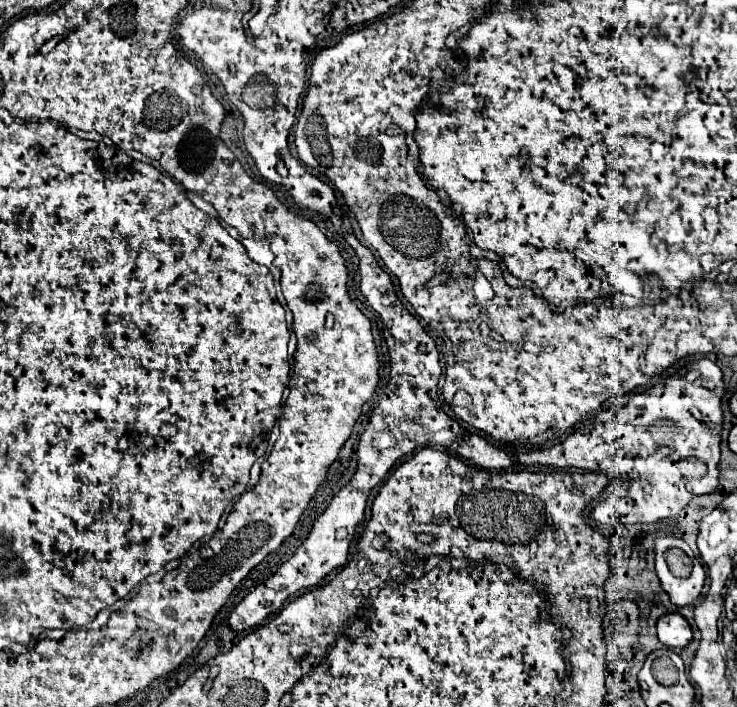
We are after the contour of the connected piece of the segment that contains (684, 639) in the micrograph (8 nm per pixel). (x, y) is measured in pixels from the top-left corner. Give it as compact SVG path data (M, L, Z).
M666 614L658 620L658 638L666 648L686 648L692 640L692 628L682 614Z

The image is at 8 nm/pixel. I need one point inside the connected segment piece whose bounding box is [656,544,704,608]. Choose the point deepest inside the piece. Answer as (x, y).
(683, 591)

